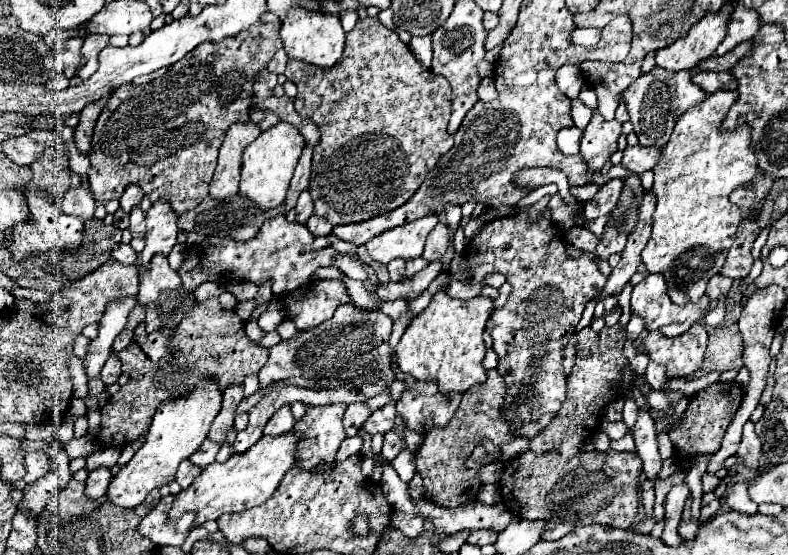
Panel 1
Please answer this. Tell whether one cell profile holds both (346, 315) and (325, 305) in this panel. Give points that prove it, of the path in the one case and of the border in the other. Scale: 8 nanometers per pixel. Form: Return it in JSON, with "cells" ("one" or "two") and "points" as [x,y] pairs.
{"cells":"two","points":[[299,331],[311,330],[316,326],[322,325],[322,322],[327,322],[330,318],[334,317],[336,310],[340,306],[349,304],[355,307]]}

